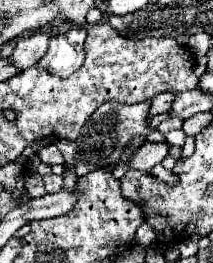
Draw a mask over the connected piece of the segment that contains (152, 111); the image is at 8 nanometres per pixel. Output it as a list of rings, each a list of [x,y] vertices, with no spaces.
[[[165,92],[165,94],[157,94],[153,100],[151,100],[151,108],[149,108],[149,114],[147,114],[147,120],[151,120],[153,116],[157,114],[165,114],[171,106],[171,100],[173,100],[173,94]]]

